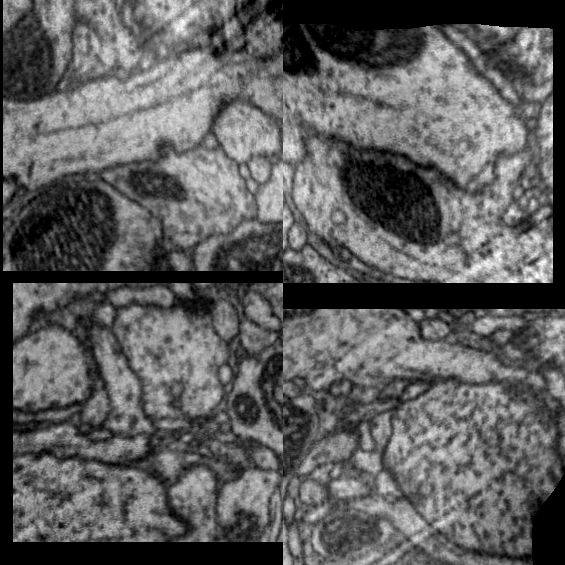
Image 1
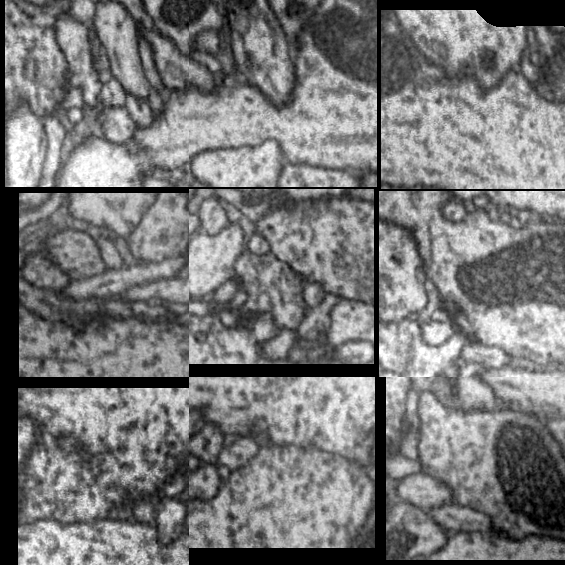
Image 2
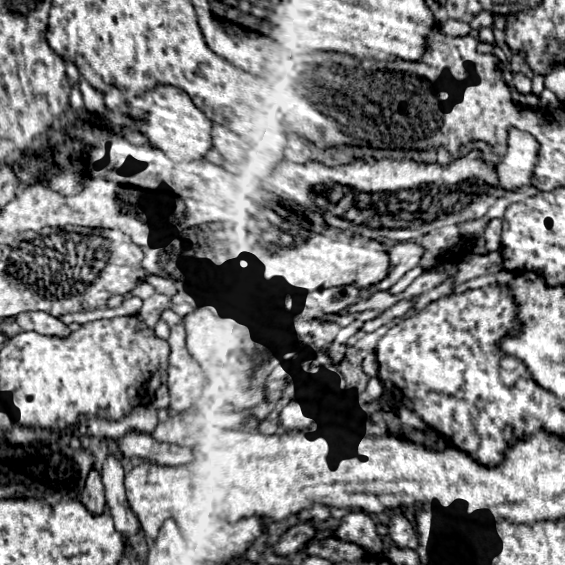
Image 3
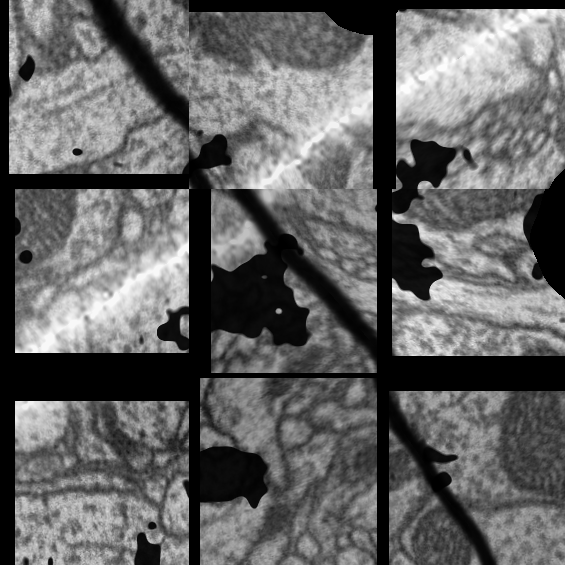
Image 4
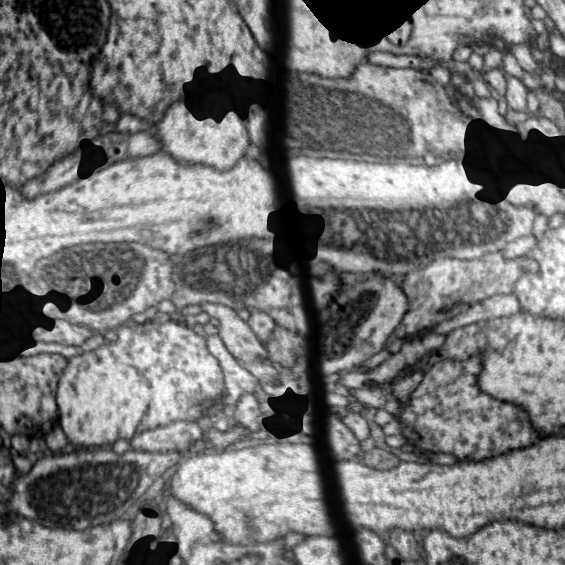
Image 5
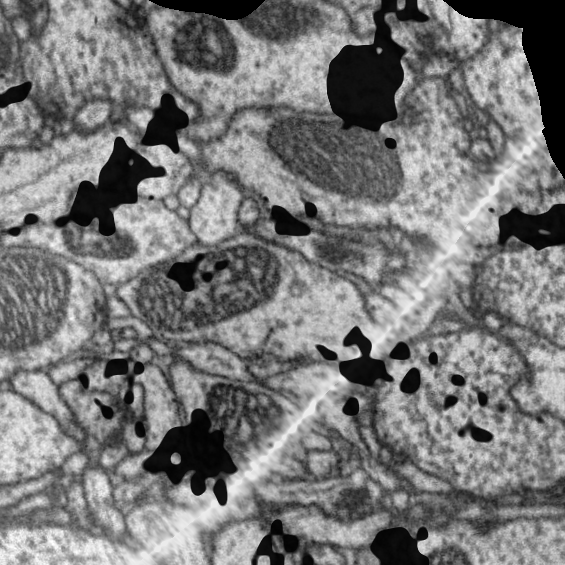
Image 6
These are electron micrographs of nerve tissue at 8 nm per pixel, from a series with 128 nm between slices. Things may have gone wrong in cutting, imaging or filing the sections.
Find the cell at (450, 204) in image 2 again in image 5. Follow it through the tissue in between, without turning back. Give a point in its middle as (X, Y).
(516, 97)

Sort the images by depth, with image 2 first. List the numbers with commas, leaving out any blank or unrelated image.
2, 4, 1, 6, 3, 5

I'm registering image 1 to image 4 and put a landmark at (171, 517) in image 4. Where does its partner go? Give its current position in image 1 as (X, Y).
(185, 489)

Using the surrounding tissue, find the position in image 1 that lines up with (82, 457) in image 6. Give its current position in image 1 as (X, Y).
(117, 398)

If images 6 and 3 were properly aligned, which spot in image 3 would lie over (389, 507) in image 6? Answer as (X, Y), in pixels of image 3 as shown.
(392, 464)

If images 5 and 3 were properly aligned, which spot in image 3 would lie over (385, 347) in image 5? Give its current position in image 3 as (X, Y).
(386, 295)

